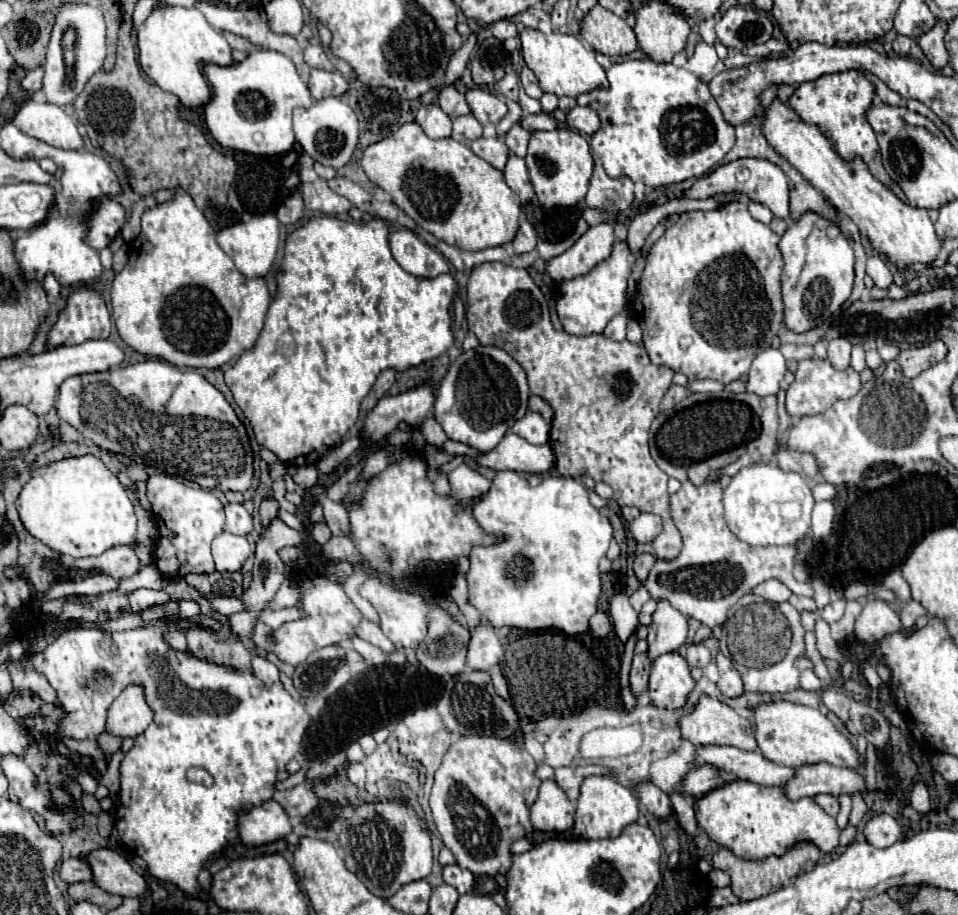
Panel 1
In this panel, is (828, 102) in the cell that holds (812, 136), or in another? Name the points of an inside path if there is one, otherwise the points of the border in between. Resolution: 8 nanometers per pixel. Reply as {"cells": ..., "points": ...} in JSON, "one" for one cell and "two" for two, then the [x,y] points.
{"cells":"two","points":[[788,102],[804,123],[818,125],[832,139],[834,149],[842,157],[863,157],[872,175],[879,180]]}

